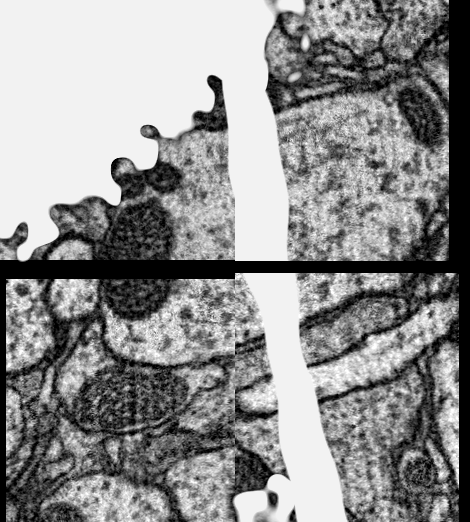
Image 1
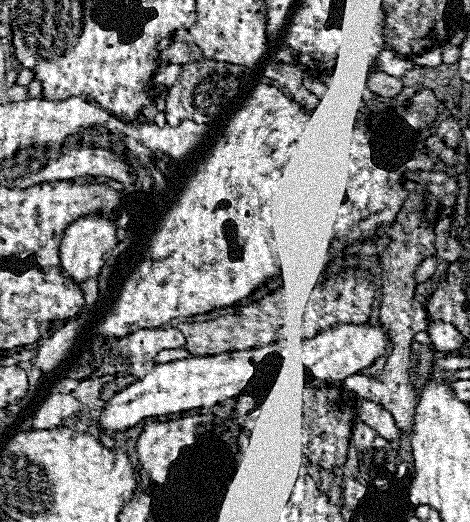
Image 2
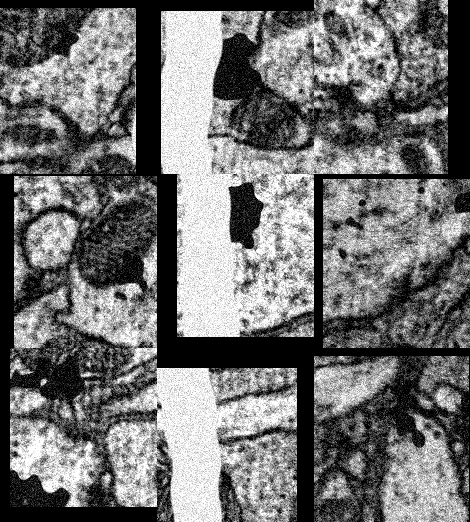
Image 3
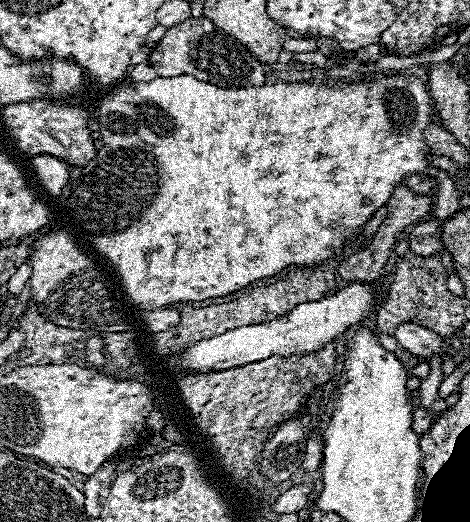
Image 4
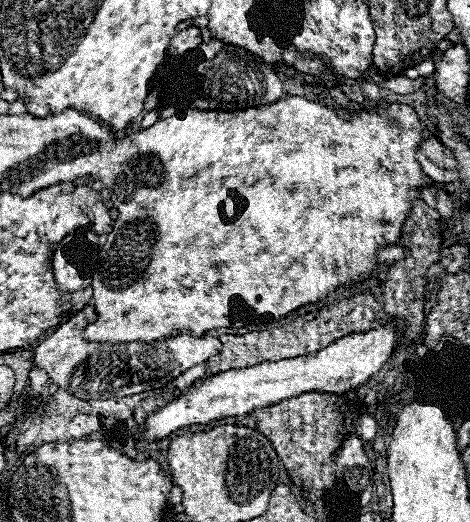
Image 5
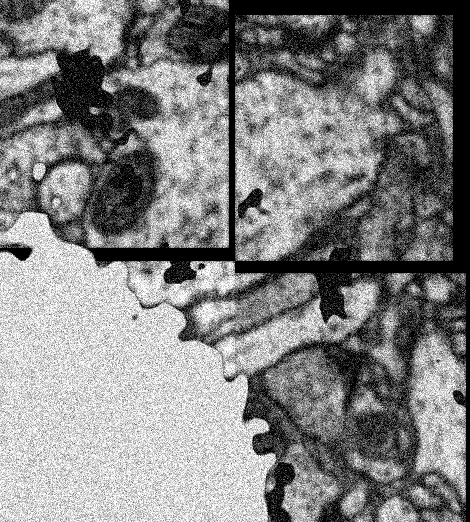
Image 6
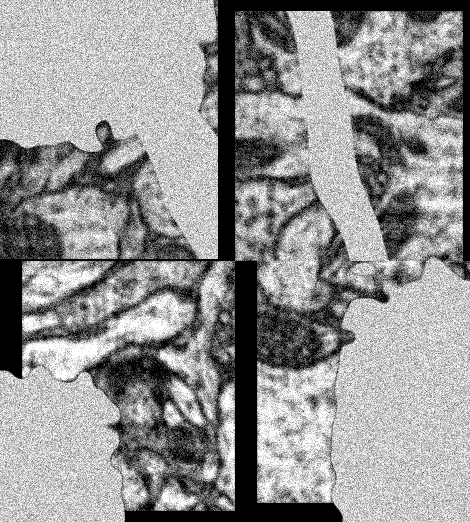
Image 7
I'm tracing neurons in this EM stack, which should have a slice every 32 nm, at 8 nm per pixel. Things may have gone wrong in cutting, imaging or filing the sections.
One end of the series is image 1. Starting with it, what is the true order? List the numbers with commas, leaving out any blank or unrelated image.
1, 4, 3, 5, 6, 2, 7

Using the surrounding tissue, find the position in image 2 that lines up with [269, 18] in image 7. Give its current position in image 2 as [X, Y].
[31, 27]

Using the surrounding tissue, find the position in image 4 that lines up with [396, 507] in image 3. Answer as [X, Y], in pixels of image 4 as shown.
[339, 449]

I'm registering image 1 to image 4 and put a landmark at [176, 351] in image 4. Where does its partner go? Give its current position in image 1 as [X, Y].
[234, 408]

